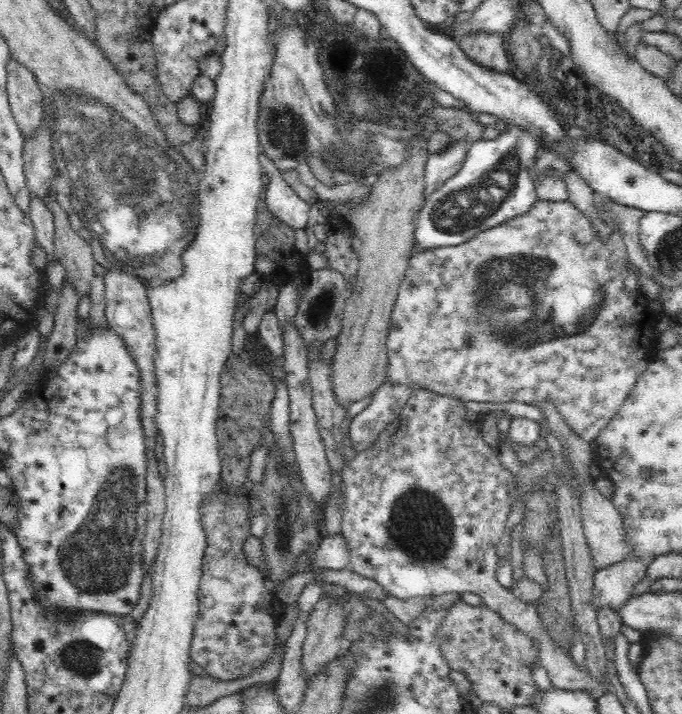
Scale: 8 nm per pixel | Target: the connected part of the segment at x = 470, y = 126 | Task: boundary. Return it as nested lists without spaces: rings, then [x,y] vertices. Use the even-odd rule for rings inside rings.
[[[438,103],[428,110],[429,117],[436,122],[438,130],[448,133],[453,140],[465,140],[466,144],[472,144],[483,138],[485,126],[480,121],[474,120],[464,106],[459,108],[442,107]]]

